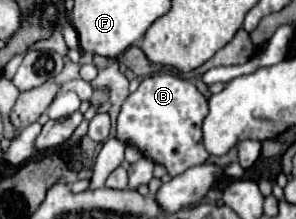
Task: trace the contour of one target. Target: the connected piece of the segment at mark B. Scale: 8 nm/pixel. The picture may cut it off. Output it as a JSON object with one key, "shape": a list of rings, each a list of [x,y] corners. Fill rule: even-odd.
{"shape":[[[154,74],[144,78],[138,90],[124,100],[116,120],[116,138],[132,144],[152,162],[162,164],[170,176],[178,176],[190,166],[206,162],[210,156],[200,146],[200,122],[204,114],[208,114],[206,98],[192,82],[172,74]]]}

